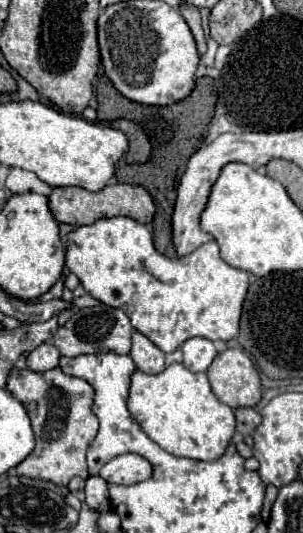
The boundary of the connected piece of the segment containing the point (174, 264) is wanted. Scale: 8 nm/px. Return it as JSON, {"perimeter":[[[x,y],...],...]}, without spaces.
{"perimeter":[[[117,216],[75,228],[67,236],[67,244],[69,244],[67,268],[81,280],[87,294],[91,294],[93,298],[111,308],[121,308],[129,316],[133,328],[147,336],[159,350],[173,352],[179,346],[183,346],[185,340],[195,336],[213,342],[215,340],[229,342],[239,334],[239,318],[249,288],[249,276],[247,272],[231,268],[221,260],[219,246],[215,240],[199,246],[195,252],[183,258],[167,258],[155,250],[153,236],[147,230],[147,226],[127,216]]]}

